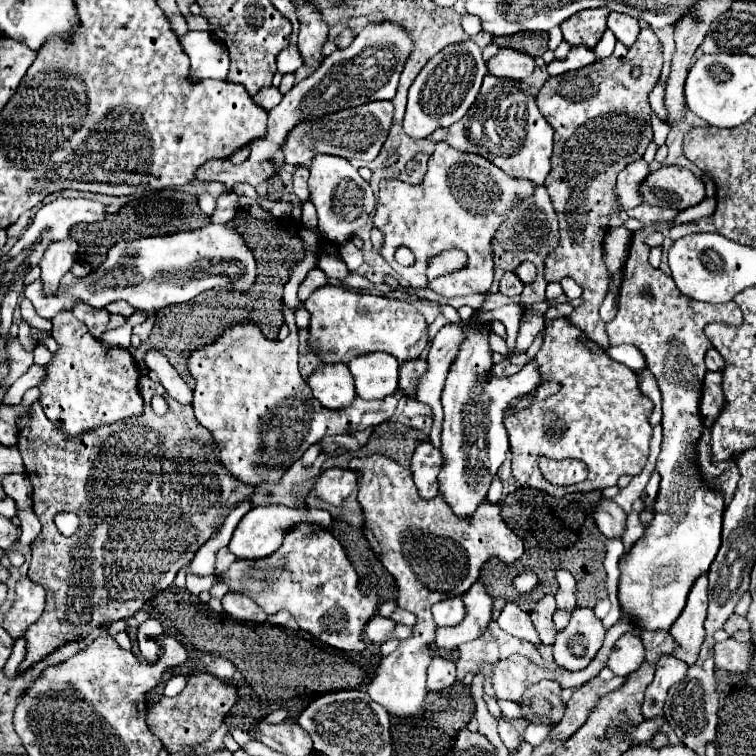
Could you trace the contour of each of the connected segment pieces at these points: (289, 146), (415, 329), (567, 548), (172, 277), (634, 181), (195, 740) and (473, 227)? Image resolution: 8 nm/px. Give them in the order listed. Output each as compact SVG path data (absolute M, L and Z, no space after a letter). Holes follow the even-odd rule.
M383 100L383 102L369 102L359 108L339 110L335 114L327 114L325 118L299 122L289 132L289 138L283 142L285 164L309 166L311 158L317 154L331 154L331 156L341 156L347 160L371 162L377 158L383 142L387 140L391 116L393 116L393 104Z
M327 284L309 296L305 308L311 314L309 346L325 364L347 364L353 358L369 352L387 352L399 362L405 362L419 358L429 344L425 316L407 300L373 296L369 292Z
M519 488L501 502L501 518L523 540L525 552L517 562L511 564L505 564L501 560L485 562L481 574L485 576L489 594L495 598L493 612L501 612L503 604L507 602L517 604L525 612L533 612L535 604L545 594L557 592L557 580L553 576L555 566L569 570L577 580L575 596L579 608L593 608L597 600L607 596L605 568L603 568L607 538L597 530L593 522L593 510L599 500L601 500L599 492L567 494L563 498L553 498L539 490ZM523 570L531 570L539 576L539 586L531 594L517 594L517 590L513 588L513 578Z
M207 224L205 228L193 232L179 232L169 236L149 236L133 242L115 244L107 260L75 284L59 286L53 294L45 294L41 278L25 288L25 298L31 300L35 312L53 320L59 310L73 310L77 302L85 302L95 310L103 310L107 304L125 300L137 310L157 312L159 308L189 302L197 294L211 290L215 286L229 286L237 290L249 290L255 282L255 258L245 246L245 240L229 224Z
M641 158L619 172L615 196L617 196L617 206L621 206L621 210L631 210L643 202L639 194L639 184L647 178L647 170L649 170L649 164Z
M195 674L189 678L185 690L179 696L163 696L159 704L147 710L147 724L153 730L153 734L161 738L169 752L181 752L185 746L193 748L197 744L203 744L221 726L235 700L237 692L233 686L225 684L213 674Z
M437 142L421 184L411 186L401 180L381 180L379 184L373 226L383 232L381 256L399 272L401 278L407 280L411 288L431 288L445 298L489 292L493 282L493 232L497 232L499 224L505 220L505 212L531 196L533 190L533 182L507 176L487 158L471 152L459 152L445 142ZM401 246L415 254L415 264L409 268L395 262L395 252ZM447 248L467 252L469 264L463 270L429 280L425 274L429 258Z

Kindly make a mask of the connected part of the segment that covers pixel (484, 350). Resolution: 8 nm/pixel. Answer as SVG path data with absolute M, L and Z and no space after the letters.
M491 324L483 330L473 328L473 340L463 340L459 354L453 360L445 388L441 394L443 402L443 432L441 432L441 454L443 466L439 474L439 496L445 498L445 504L459 518L471 518L477 506L485 500L491 480L495 478L499 466L505 460L509 450L507 430L503 426L503 412L507 404L519 394L527 394L541 380L533 364L527 364L525 370L513 378L495 378L491 376L493 352L489 348Z

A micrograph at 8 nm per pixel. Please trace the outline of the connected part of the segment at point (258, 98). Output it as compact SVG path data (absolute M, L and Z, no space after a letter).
M275 86L261 88L261 90L253 96L253 100L255 100L261 108L265 108L265 110L275 108L275 106L281 102L281 98L283 98L283 94L281 94L281 92L279 92L279 88L275 88Z

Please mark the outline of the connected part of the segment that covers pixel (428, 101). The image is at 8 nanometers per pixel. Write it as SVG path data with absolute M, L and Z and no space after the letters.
M465 40L445 50L439 50L425 68L417 74L409 88L409 102L403 120L403 128L411 138L427 138L439 126L451 126L467 114L475 96L479 94L481 80L487 74L485 60L481 58L481 48L473 40Z

